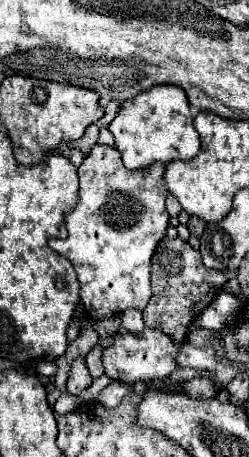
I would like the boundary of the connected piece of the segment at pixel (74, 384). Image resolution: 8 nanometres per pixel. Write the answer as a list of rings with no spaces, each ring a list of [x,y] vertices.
[[[84,358],[74,360],[72,370],[70,370],[70,374],[68,374],[68,382],[66,382],[68,394],[78,396],[78,394],[84,392],[90,384],[92,384],[92,376],[90,376],[90,372],[88,372],[88,368],[86,368]]]

